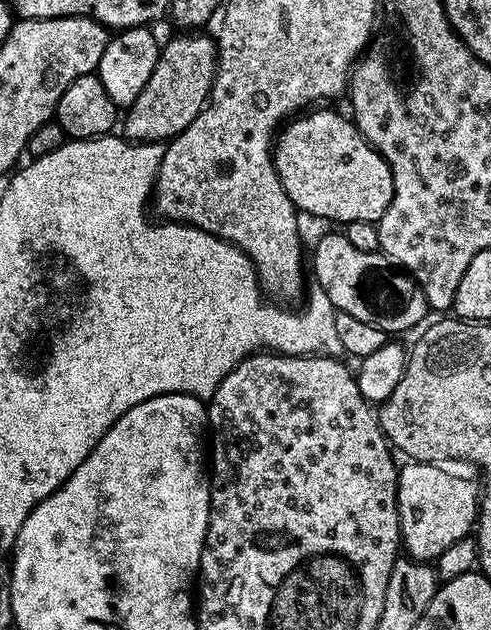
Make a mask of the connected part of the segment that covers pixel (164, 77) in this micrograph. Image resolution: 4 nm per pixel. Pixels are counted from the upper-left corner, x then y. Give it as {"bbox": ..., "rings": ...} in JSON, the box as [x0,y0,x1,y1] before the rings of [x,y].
{"bbox":[121,31,217,143],"rings":[[[183,31],[159,51],[159,62],[149,75],[149,83],[141,90],[141,95],[126,110],[127,118],[122,118],[121,129],[126,140],[136,143],[166,143],[175,137],[207,104],[211,88],[215,82],[217,68],[217,41],[214,36],[206,37],[203,31]]]}

